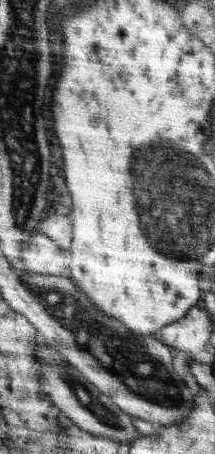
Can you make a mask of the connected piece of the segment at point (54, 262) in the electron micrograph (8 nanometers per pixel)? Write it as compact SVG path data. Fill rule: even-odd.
M36 232L19 252L20 261L27 271L42 275L63 275L68 270L68 253L43 233Z

